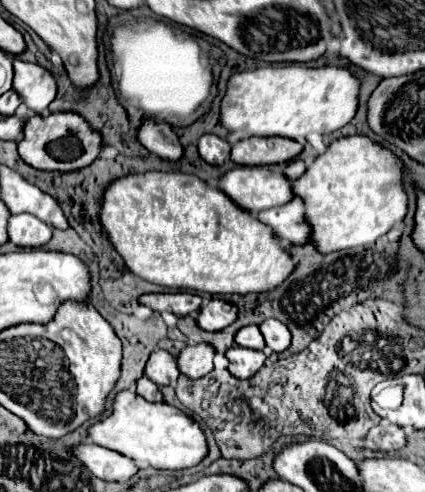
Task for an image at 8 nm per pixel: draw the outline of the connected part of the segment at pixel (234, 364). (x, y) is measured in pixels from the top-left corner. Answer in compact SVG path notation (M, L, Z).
M233 346L227 350L227 360L229 360L229 372L239 378L251 378L265 362L265 354L259 350L251 350L251 348L243 348L243 346Z

